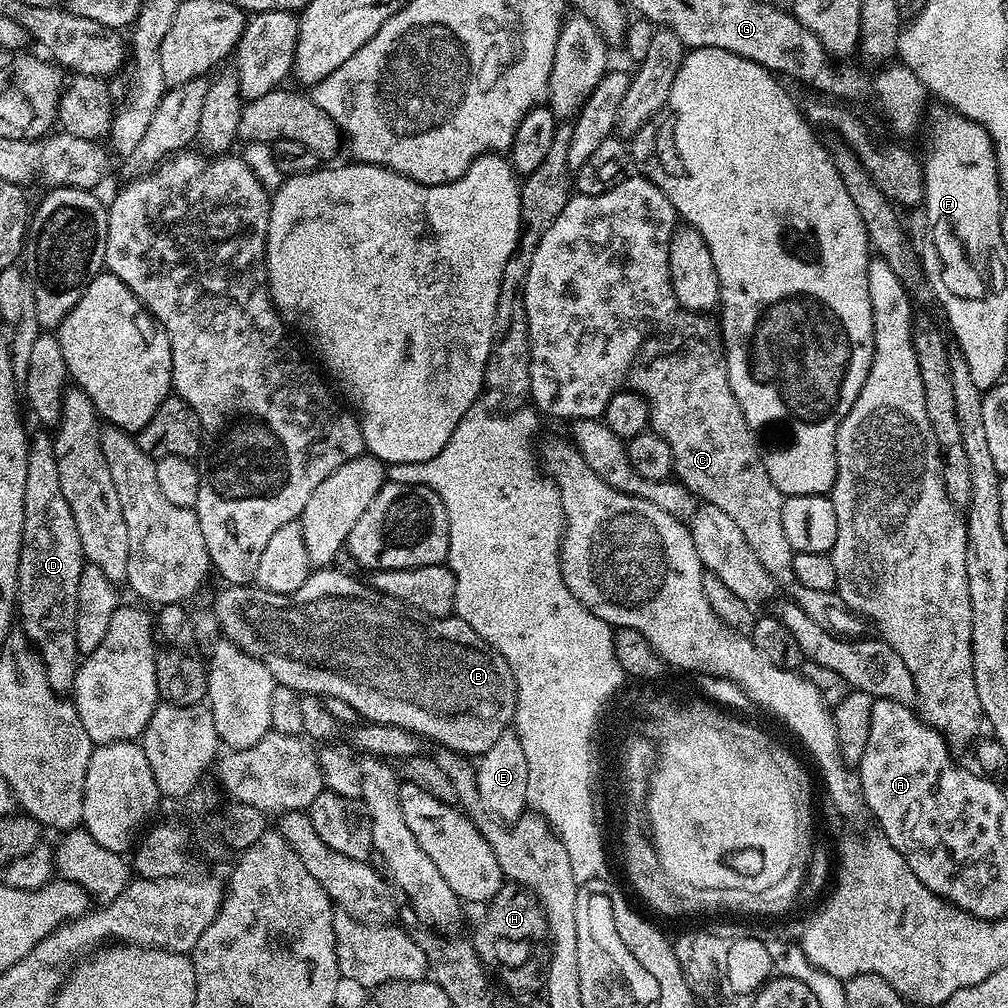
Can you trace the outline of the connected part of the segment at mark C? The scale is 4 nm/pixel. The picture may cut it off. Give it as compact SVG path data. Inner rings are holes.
M692 314L684 319L688 320L682 321L673 330L672 336L665 340L645 340L630 373L631 391L637 392L648 403L648 423L651 431L670 442L670 454L674 454L675 479L683 484L693 497L699 498L705 504L718 506L718 510L726 510L726 514L734 518L738 530L742 530L746 542L750 542L750 550L754 550L758 562L766 566L777 585L782 586L783 591L785 588L788 591L785 593L791 600L802 610L806 610L806 614L810 614L810 618L814 618L818 626L835 636L843 636L845 640L861 639L867 633L864 631L870 628L865 617L848 608L836 591L810 590L810 586L802 586L802 582L796 580L792 565L794 553L786 538L786 530L782 527L785 495L778 490L778 486L774 486L774 482L770 482L770 474L766 474L766 466L760 457L760 445L746 422L742 406L738 406L738 398L734 398L730 390L728 359L724 357L724 337L719 323L708 314Z

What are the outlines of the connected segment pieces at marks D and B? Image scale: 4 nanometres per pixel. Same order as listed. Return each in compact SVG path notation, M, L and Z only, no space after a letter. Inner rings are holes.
M40 432L28 442L16 611L19 627L40 656L50 686L57 694L68 694L74 686L82 659L74 622L78 614L78 578L82 578L86 561L78 526L74 526L74 514L70 514L70 502L66 502L62 494L58 458L52 441L49 433L47 436Z
M336 566L315 569L308 575L306 582L302 582L302 586L298 586L298 590L294 590L289 596L274 594L265 588L246 584L234 584L221 587L221 589L221 592L216 596L216 605L214 605L216 617L220 620L221 633L236 643L239 648L246 650L246 654L263 662L266 670L270 670L270 674L275 678L277 684L290 686L290 690L321 698L325 696L342 698L346 702L350 702L350 706L354 706L354 710L358 710L361 721L369 724L402 726L407 732L415 732L421 738L429 736L430 739L437 740L441 749L458 752L465 758L478 758L483 752L490 750L490 746L494 746L494 742L498 742L498 738L504 732L509 731L510 725L515 721L516 683L506 658L502 658L498 649L487 644L478 632L475 632L465 620L461 620L455 614L450 616L426 614L398 598L382 594L377 588L372 587L371 583L364 581L363 584L362 581L355 580L354 577L347 576L344 572L339 572Z

